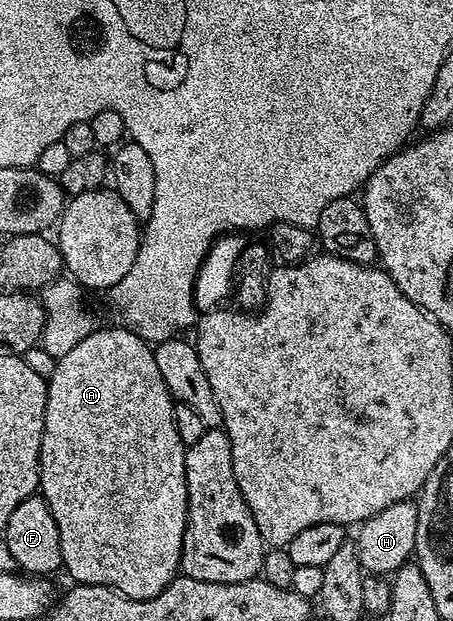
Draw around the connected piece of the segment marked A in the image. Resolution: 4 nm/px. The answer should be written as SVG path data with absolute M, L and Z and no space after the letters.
M123 325L104 327L92 330L88 336L70 353L57 359L56 368L48 378L48 396L46 397L46 417L42 433L42 449L40 450L40 485L39 494L44 496L46 505L58 525L60 538L60 561L63 570L68 570L73 584L102 585L113 587L131 599L149 599L158 597L162 589L171 579L175 579L180 571L180 554L184 530L188 520L188 494L186 493L186 461L184 442L178 437L178 429L174 429L174 396L168 391L166 381L162 381L162 373L158 373L158 361L155 350L143 339L137 337Z

